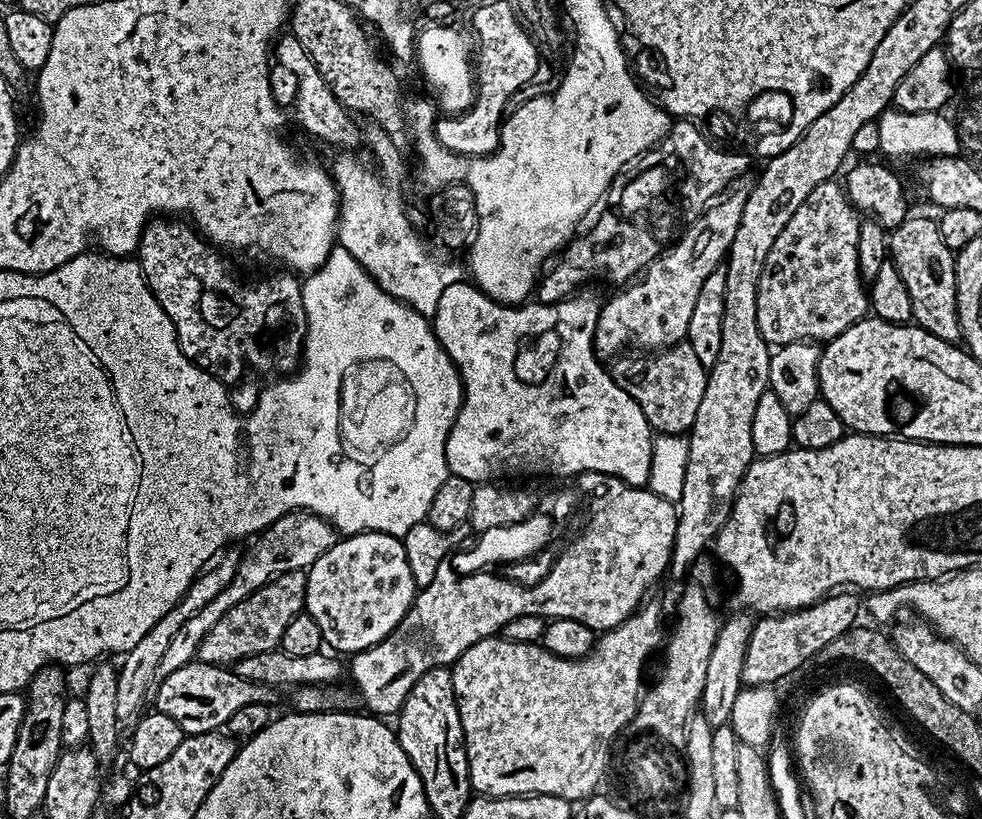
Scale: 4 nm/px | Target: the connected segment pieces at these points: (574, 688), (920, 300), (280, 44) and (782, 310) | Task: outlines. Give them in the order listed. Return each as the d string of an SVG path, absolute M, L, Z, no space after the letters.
M651 602L645 603L636 609L630 618L626 618L616 628L603 633L593 643L592 651L586 656L579 658L569 658L567 656L556 656L547 648L539 643L519 644L501 638L499 635L489 636L487 640L478 642L470 646L456 659L455 664L451 665L452 677L454 678L454 694L456 695L456 705L458 714L462 722L464 731L464 745L468 755L468 769L470 770L470 782L472 783L473 793L481 796L557 796L569 802L583 802L597 791L596 788L603 778L604 772L610 768L610 752L608 756L608 743L619 734L623 728L627 729L635 717L637 705L641 700L642 687L640 679L644 676L644 663L648 660L648 655L661 647L660 640L660 608Z
M909 215L888 237L891 263L895 264L912 303L912 320L943 340L961 339L956 297L956 257L954 249L942 242L940 225L928 216Z
M284 34L275 41L274 63L271 65L270 75L274 98L285 109L296 107L296 116L310 135L340 148L336 150L356 150L359 144L361 147L362 128L360 132L359 126L352 121L355 120L353 113L345 108L343 102L334 94L334 90L326 86L326 78L318 74L318 66L314 66L310 54L306 54L306 49L303 48L302 42L298 42L296 36Z
M835 179L814 186L806 202L794 210L794 218L786 222L770 254L766 254L766 266L758 282L758 330L769 346L793 344L799 340L827 342L869 315L870 292L858 266L861 219L861 213L848 201L843 183Z

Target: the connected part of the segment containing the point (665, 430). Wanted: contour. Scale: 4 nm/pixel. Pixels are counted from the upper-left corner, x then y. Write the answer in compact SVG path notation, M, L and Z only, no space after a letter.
M681 342L651 354L628 355L621 354L611 361L612 380L638 402L648 425L666 436L691 432L694 414L698 414L698 405L702 403L702 394L706 394L708 381L708 369L698 362L698 354L694 354L687 342Z

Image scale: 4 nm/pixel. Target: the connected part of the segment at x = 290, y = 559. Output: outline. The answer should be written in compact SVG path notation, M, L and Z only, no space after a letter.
M296 509L276 519L251 541L252 549L241 555L234 578L230 578L230 583L218 593L218 598L214 598L214 602L206 602L206 606L202 606L198 614L193 614L181 626L178 634L174 634L170 646L166 646L166 654L162 654L162 662L156 671L157 677L169 676L174 674L174 670L193 663L202 646L202 638L206 638L206 634L210 634L210 630L214 630L214 625L226 618L226 614L230 614L230 610L234 610L238 602L246 602L250 594L262 590L262 586L266 586L282 574L303 572L311 568L312 564L318 562L318 558L322 558L322 554L326 554L326 550L330 550L330 546L334 546L339 539L339 533L329 521L303 509Z

